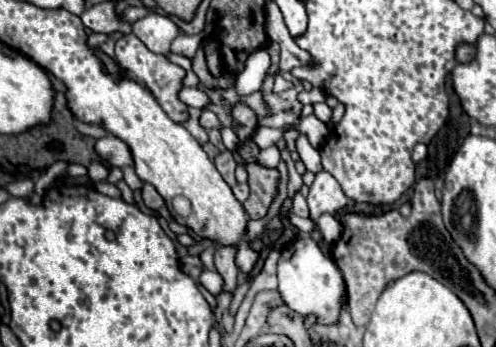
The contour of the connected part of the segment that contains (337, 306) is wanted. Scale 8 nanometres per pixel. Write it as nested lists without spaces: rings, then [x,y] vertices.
[[[299,237],[289,247],[281,251],[279,257],[279,293],[281,299],[299,315],[317,315],[317,323],[329,325],[335,323],[339,317],[339,311],[343,309],[343,293],[345,293],[345,281],[335,265],[333,259],[323,255],[323,251],[317,247],[317,243],[311,237]]]

